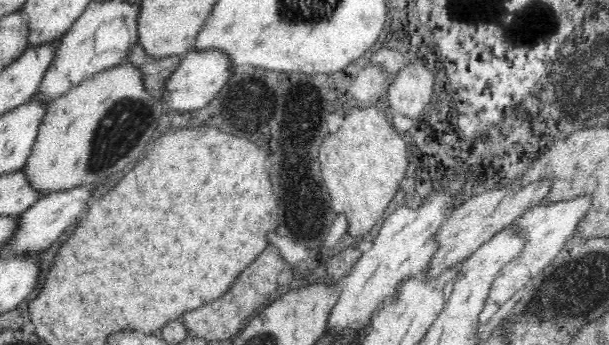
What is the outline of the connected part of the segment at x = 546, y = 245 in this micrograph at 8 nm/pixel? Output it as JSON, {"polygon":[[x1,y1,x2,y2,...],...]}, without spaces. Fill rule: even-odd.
{"polygon":[[589,192,566,201,545,202,545,200,541,200,541,202,528,208,523,216,513,223,513,225,520,226,521,230,524,230,526,244,524,249,510,263,505,265,493,280,484,310,479,314,481,325,489,322,493,314,504,304,505,299,508,299,512,294,519,293,549,262,557,258,571,234,577,230,581,220,587,214,587,210,591,208,591,198,593,198,593,194]]}

